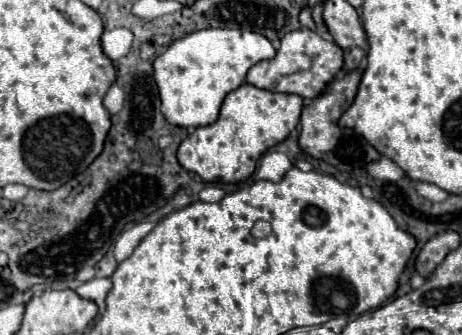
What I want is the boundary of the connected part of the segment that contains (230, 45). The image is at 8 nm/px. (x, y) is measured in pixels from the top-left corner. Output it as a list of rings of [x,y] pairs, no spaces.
[[[205,28],[175,40],[153,62],[153,78],[161,98],[161,112],[165,120],[181,128],[209,126],[217,120],[225,96],[237,90],[247,76],[247,70],[261,60],[275,56],[271,42],[249,30]]]

